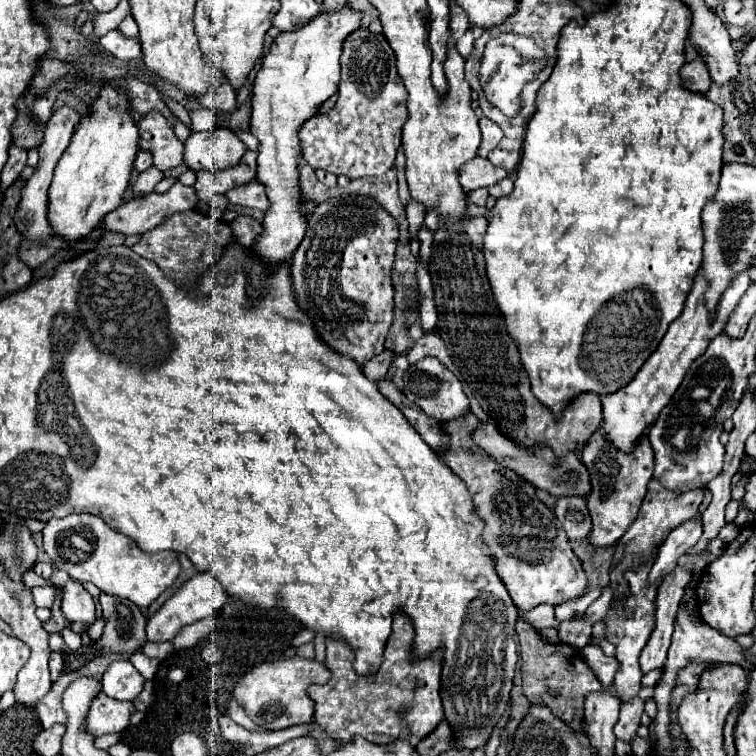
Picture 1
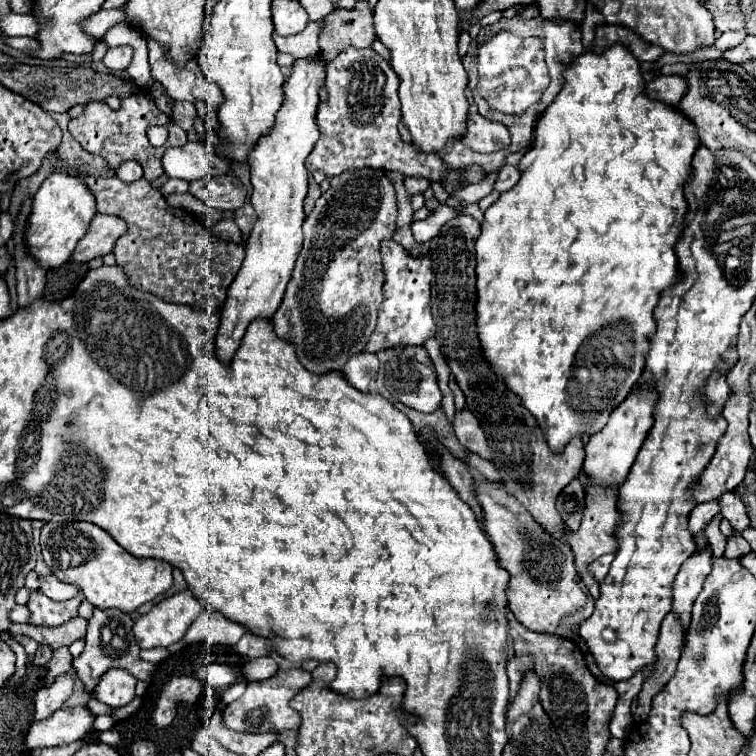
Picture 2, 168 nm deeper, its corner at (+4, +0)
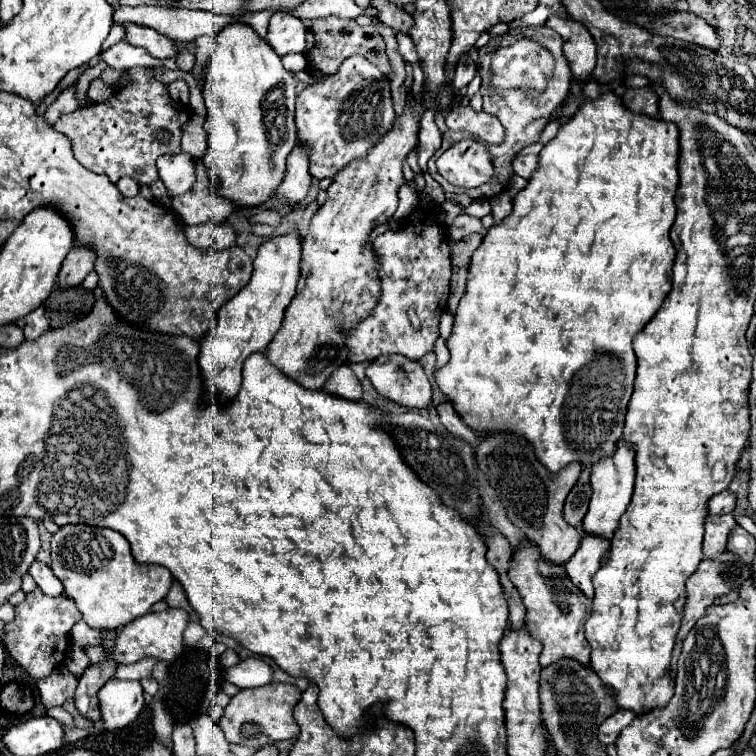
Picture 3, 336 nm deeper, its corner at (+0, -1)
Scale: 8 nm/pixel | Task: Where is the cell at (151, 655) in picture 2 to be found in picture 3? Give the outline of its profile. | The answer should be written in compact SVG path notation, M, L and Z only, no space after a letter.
M145 658L145 660L139 660L135 664L121 664L115 678L123 678L123 680L143 680L143 678L149 678L153 668L157 666L157 660L153 658Z

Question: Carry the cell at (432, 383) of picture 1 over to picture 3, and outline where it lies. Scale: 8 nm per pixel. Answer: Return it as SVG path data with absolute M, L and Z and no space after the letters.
M381 356L369 364L367 376L379 394L383 394L385 398L389 398L401 406L429 408L433 404L433 392L431 392L429 378L425 374L423 366L415 360L405 360L405 356Z

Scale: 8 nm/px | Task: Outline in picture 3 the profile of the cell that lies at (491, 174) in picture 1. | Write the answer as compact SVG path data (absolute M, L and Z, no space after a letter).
M365 56L343 60L339 70L307 86L297 96L297 136L313 146L309 172L313 178L333 178L351 160L363 158L393 128L397 114L391 100L391 80Z

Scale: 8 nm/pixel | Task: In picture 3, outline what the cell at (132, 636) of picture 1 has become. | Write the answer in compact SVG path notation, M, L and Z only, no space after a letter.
M101 630L103 636L103 650L105 650L105 660L97 664L89 664L79 678L79 686L75 692L75 706L77 710L87 716L89 720L99 720L101 710L99 710L99 690L101 686L111 680L117 672L117 662L113 660L113 648L117 640L117 630Z

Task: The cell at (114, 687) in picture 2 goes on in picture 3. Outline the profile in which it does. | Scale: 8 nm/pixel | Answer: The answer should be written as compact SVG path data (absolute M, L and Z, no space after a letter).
M109 680L99 692L105 730L121 730L129 726L141 712L145 698L143 686L135 680Z

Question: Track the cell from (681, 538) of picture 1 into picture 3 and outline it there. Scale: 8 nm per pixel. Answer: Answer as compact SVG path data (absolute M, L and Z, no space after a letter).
M723 490L717 496L713 496L707 502L707 512L709 516L721 516L721 514L729 514L735 508L735 494L731 490Z

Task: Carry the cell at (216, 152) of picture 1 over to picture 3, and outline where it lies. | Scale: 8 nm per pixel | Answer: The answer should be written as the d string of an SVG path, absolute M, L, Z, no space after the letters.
M187 152L163 154L157 158L159 178L165 182L171 196L191 190L191 186L195 184L195 166L195 158Z

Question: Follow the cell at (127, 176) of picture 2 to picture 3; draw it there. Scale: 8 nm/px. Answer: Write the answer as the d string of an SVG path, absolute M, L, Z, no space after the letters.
M123 178L123 180L119 180L117 182L117 188L119 188L119 192L123 194L123 196L137 196L139 194L139 182L137 180L133 180L133 178Z

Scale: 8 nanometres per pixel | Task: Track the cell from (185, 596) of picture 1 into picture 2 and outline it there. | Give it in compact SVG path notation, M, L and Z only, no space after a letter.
M181 591L157 603L133 623L133 635L141 649L169 647L183 639L189 623L197 619L203 605L191 591Z

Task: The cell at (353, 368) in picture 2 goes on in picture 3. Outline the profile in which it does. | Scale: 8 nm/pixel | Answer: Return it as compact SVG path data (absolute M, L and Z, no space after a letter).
M343 364L323 386L325 390L329 390L329 394L337 394L341 398L347 398L347 400L361 400L361 394L363 394L363 388L361 388L361 382L357 380L357 376L353 374L353 370Z

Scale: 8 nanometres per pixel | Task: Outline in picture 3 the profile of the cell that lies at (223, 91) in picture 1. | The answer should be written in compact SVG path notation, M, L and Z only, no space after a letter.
M127 24L125 30L127 30L125 40L129 44L147 48L153 58L159 58L159 60L173 58L175 60L179 56L179 50L175 48L175 42L161 36L159 32L153 32L153 28L137 28L137 24Z

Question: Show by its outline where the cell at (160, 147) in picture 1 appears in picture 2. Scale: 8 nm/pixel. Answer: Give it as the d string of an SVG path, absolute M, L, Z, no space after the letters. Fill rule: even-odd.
M137 89L135 95L129 95L121 99L121 107L113 111L107 103L87 103L83 115L69 119L69 133L73 135L75 141L81 143L81 147L89 153L97 153L107 161L109 169L117 169L125 161L137 161L143 167L143 175L147 181L153 181L155 177L163 175L161 167L161 157L167 149L171 147L181 147L187 143L187 133L175 125L159 107L155 105L149 89ZM151 125L165 125L169 129L169 139L161 147L153 147L147 139L147 129Z

